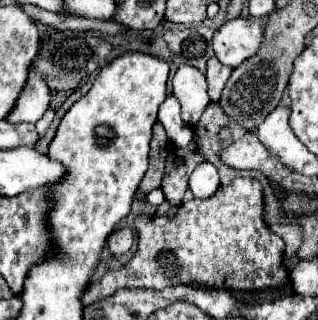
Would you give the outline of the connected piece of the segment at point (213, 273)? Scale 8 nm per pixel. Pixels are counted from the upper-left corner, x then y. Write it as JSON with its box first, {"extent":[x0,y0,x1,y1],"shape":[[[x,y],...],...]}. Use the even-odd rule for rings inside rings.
{"extent":[84,177,288,303],"shape":[[[238,177],[230,185],[220,189],[208,199],[190,199],[172,215],[138,215],[136,217],[138,249],[134,257],[120,269],[108,271],[100,281],[94,281],[90,293],[84,295],[84,303],[98,301],[112,295],[118,287],[148,287],[166,289],[170,285],[198,283],[206,289],[224,291],[264,291],[264,289],[288,289],[288,269],[284,265],[284,239],[270,231],[264,219],[264,189],[258,179]]]}

